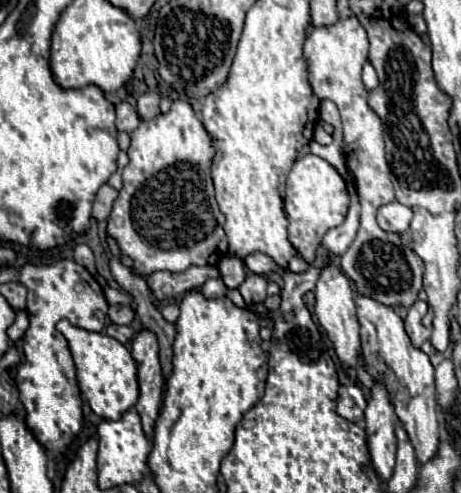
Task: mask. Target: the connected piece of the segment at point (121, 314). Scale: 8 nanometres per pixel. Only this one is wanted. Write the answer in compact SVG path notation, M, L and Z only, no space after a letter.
M110 306L108 314L116 324L128 324L134 318L134 312L128 312L128 306Z

